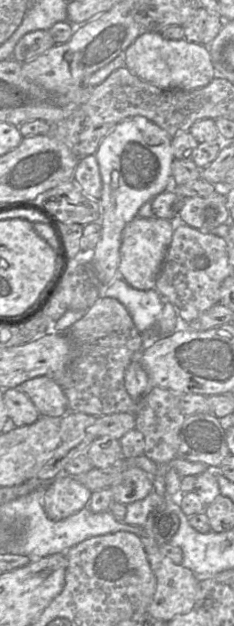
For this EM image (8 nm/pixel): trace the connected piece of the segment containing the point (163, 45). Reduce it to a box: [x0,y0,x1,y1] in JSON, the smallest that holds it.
[125,31,215,90]

